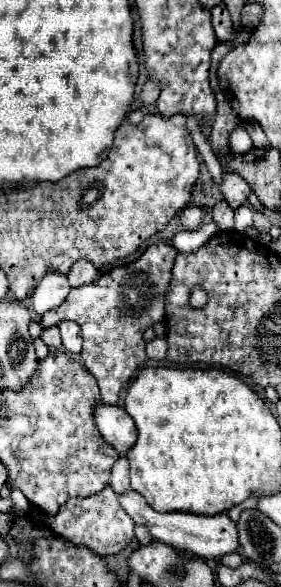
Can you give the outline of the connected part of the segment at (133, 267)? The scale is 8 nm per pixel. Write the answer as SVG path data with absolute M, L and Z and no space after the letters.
M154 241L138 261L100 275L96 283L72 289L60 307L48 311L39 321L44 330L63 320L71 320L80 325L84 339L80 357L84 367L96 377L102 401L106 405L118 405L122 387L148 359L142 333L164 319L164 299L176 253L178 251L172 245Z

